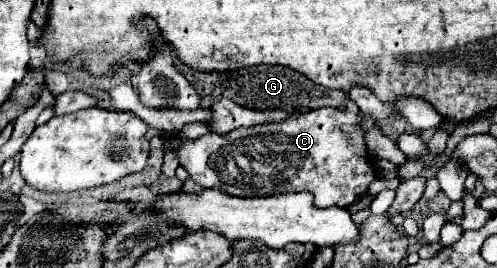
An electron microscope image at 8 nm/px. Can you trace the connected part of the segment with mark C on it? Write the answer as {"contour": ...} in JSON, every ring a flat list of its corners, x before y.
{"contour":[[349,102,343,110,337,108,319,108,299,118,287,118,281,122,271,122,253,128,237,128,229,134,205,134,195,140,181,140,179,136,169,138,169,148,177,154,179,164,187,168,193,182,203,188,225,190,231,196,253,198,253,196,273,196,287,192,311,192,315,196,317,208,329,206,351,206,355,198,367,194,369,184,377,178,371,154,365,148,363,132,359,130,359,108]]}

